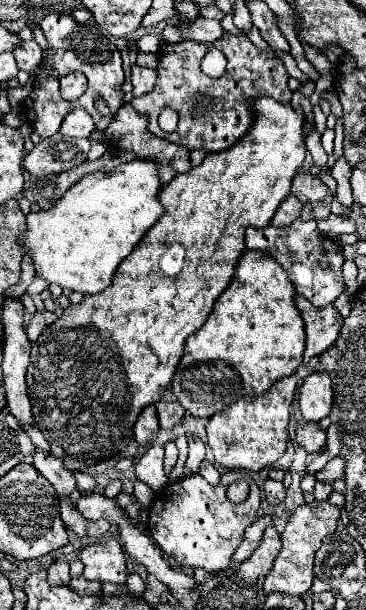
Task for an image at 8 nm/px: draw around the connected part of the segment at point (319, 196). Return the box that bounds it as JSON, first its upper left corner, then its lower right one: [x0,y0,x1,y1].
[291,173,333,205]

